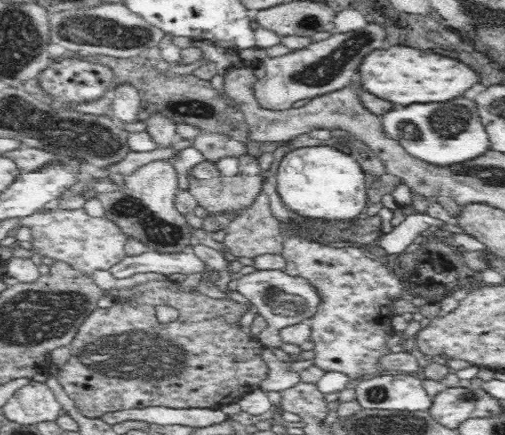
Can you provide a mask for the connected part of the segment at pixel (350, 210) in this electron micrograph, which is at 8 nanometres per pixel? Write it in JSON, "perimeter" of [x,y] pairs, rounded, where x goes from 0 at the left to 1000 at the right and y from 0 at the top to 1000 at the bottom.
{"perimeter":[[[596,338],[568,352],[541,409],[564,476],[606,506],[693,506],[713,499],[725,474],[723,398],[685,352],[657,338]]]}

